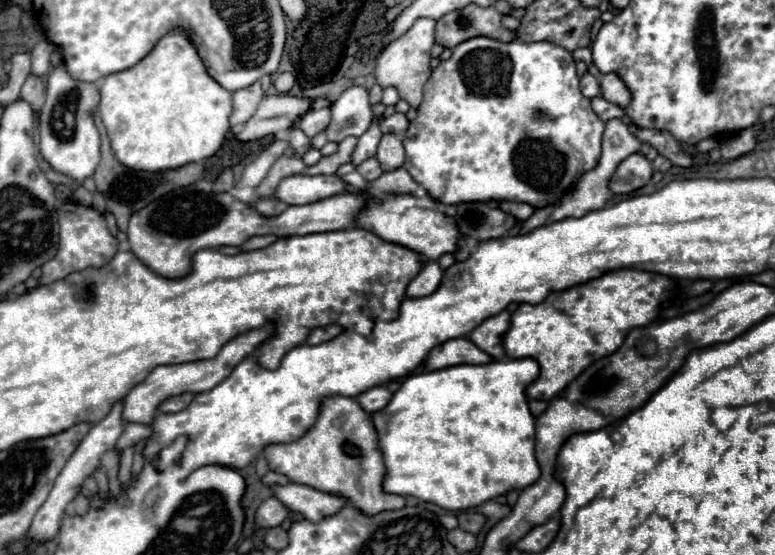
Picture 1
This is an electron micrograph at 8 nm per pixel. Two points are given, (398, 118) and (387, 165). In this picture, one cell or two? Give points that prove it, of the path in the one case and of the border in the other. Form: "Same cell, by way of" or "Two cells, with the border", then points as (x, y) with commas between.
Two cells, with the border (383, 134), (395, 133), (396, 135), (403, 136)

